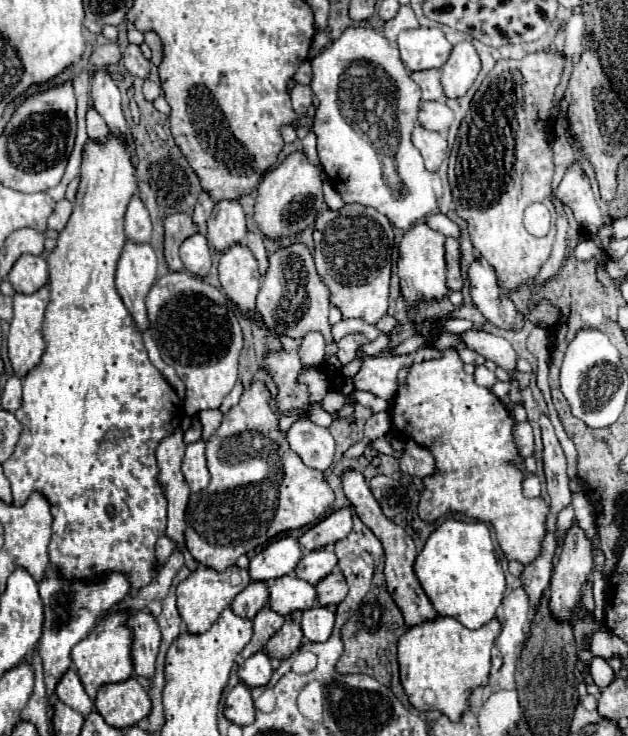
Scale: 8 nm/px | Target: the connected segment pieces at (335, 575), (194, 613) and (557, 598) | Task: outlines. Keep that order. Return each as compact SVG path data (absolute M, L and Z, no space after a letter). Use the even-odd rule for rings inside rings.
M340 570L330 572L326 578L322 578L322 582L316 584L318 586L318 604L320 606L336 606L340 604L346 594L348 594L348 586L344 580L344 574Z
M198 566L198 570L192 572L190 578L186 578L184 582L180 582L178 588L176 588L178 610L180 610L182 620L188 626L188 632L192 632L192 634L206 632L218 620L218 616L222 614L222 610L226 610L226 606L232 604L234 596L238 592L242 592L248 584L250 584L250 574L244 568L230 566L226 572L216 572L212 568Z
M574 522L572 528L564 534L562 550L558 554L554 574L552 574L552 582L550 582L550 588L548 588L548 592L550 592L550 610L558 620L572 620L572 614L576 610L576 602L580 600L582 588L584 588L592 568L594 568L592 542L586 538L584 530Z

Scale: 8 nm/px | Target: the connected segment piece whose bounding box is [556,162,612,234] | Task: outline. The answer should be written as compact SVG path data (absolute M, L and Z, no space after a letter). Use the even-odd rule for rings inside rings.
M578 162L566 170L560 186L556 188L556 198L574 214L578 226L588 234L596 234L602 226L612 222L612 218L596 204L590 178L582 172Z

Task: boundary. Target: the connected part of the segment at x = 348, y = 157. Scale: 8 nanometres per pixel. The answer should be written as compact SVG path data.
M350 26L334 44L310 58L310 64L310 88L316 96L316 116L312 130L318 136L318 158L330 178L330 184L338 190L342 200L376 208L388 216L394 228L400 230L408 230L414 222L436 212L438 200L442 196L442 180L436 172L428 172L424 168L424 160L410 140L422 100L420 88L402 64L398 48L374 28Z

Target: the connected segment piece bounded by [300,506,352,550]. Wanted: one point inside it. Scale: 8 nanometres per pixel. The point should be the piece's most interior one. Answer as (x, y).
(335, 527)

